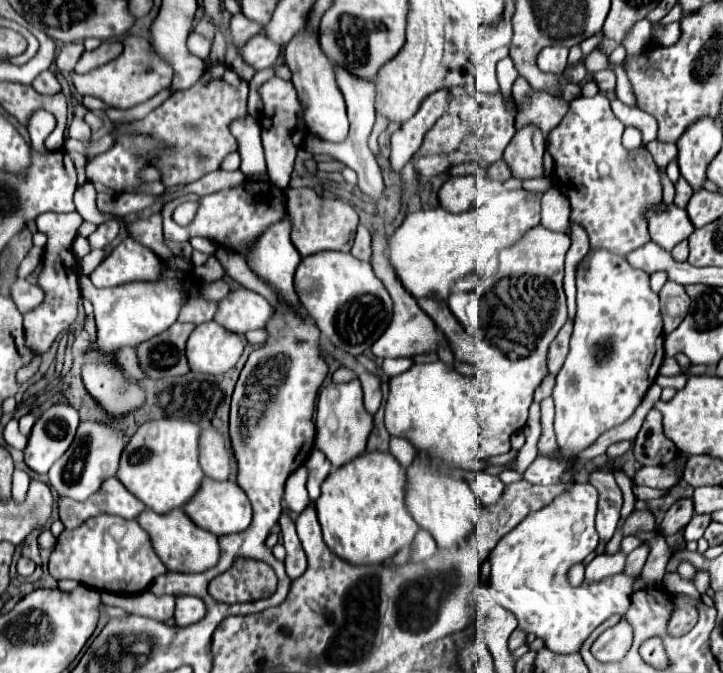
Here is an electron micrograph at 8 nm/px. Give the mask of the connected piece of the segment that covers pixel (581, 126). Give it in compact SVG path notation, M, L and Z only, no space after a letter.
M599 92L593 98L573 100L563 120L549 132L545 148L555 162L553 184L569 200L571 206L569 222L585 228L591 250L607 248L609 252L627 256L627 252L633 252L651 240L647 232L647 212L661 204L661 168L655 164L645 146L635 150L623 148L621 120L611 112L609 98L605 94Z

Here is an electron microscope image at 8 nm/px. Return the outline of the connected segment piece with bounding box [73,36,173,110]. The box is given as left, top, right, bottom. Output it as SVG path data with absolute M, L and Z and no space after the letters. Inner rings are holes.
M129 36L129 38L125 38L125 50L121 52L119 58L83 74L81 82L79 82L79 74L73 74L73 86L81 96L91 94L95 98L101 98L105 104L109 104L113 108L125 110L125 108L133 108L141 102L147 102L157 92L165 90L171 84L171 76L173 76L171 66L149 52L149 42L145 38ZM147 68L153 68L155 72L147 72Z

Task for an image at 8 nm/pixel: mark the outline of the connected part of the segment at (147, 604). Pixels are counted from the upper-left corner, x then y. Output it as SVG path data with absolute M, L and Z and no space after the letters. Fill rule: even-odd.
M149 590L135 596L101 594L101 602L107 606L125 608L131 614L139 614L157 622L169 622L175 614L175 596L153 596Z

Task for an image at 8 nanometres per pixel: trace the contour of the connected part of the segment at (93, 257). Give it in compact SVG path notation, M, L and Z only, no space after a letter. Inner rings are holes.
M93 250L93 252L89 252L87 256L84 256L79 260L80 274L83 276L89 276L91 272L103 262L105 256L107 256L105 250Z

